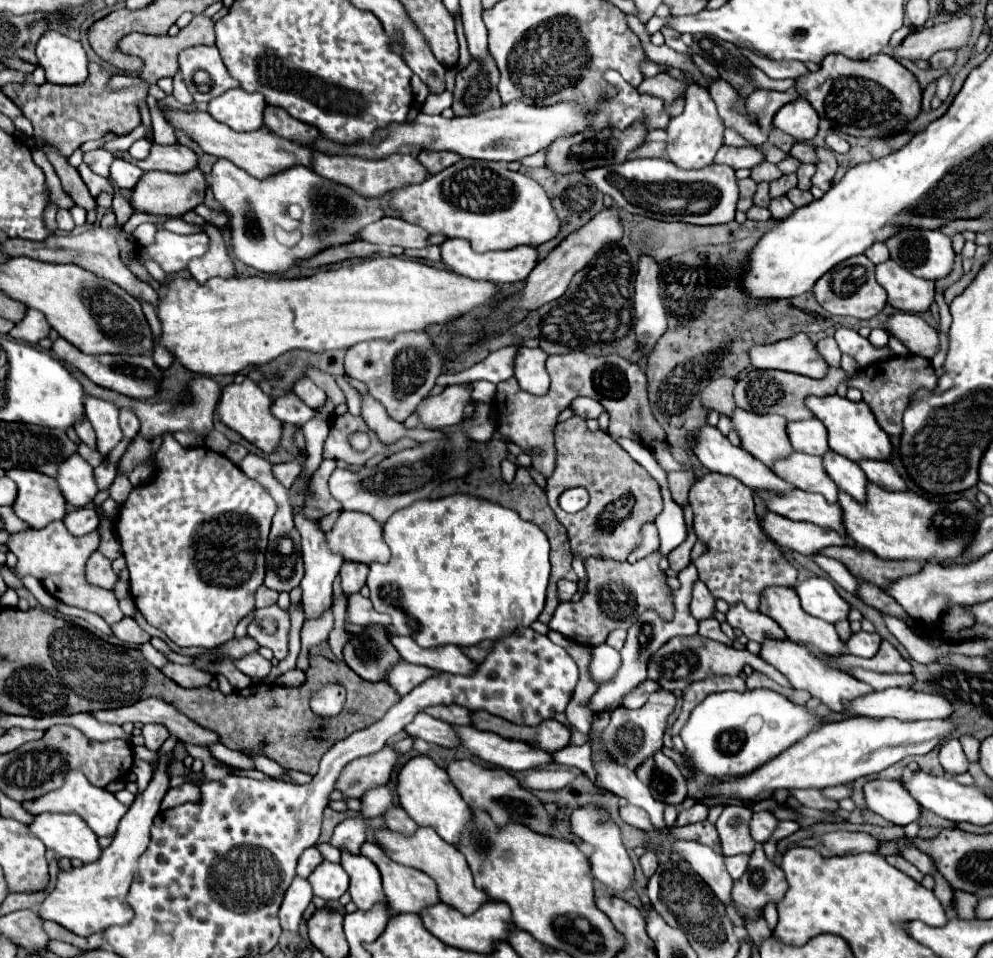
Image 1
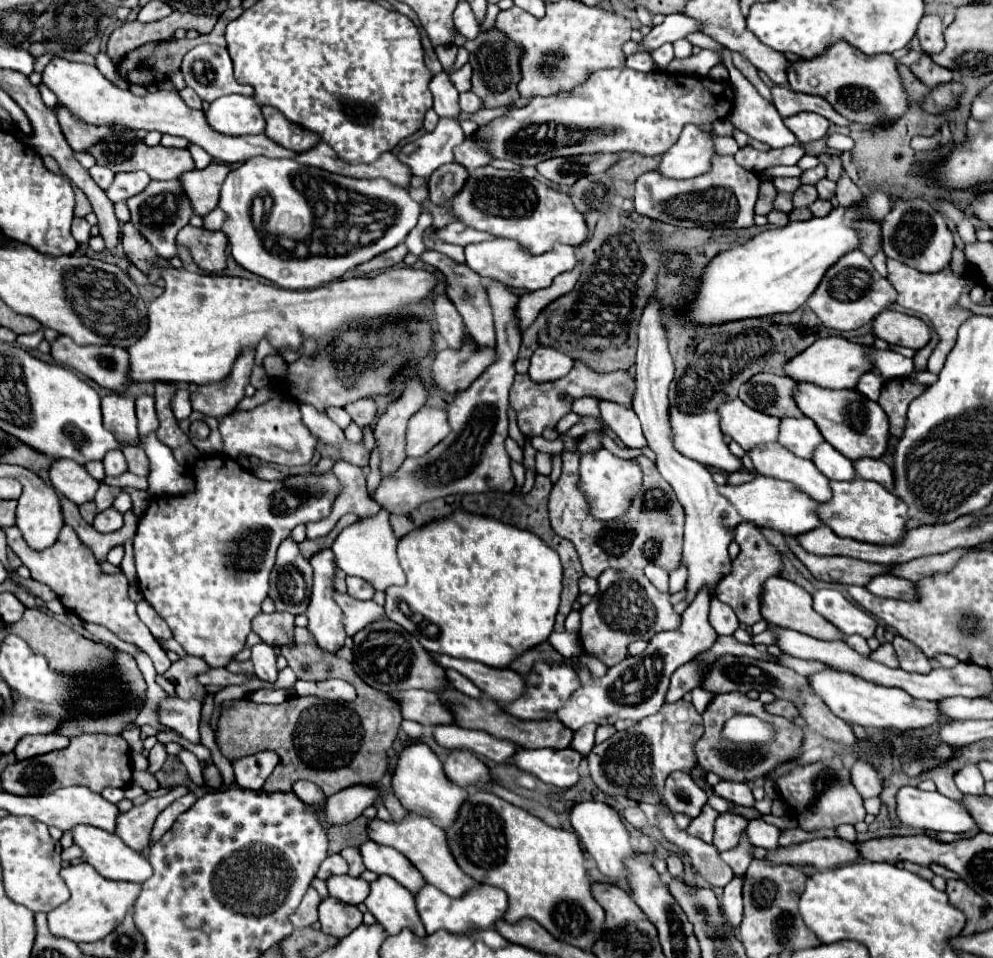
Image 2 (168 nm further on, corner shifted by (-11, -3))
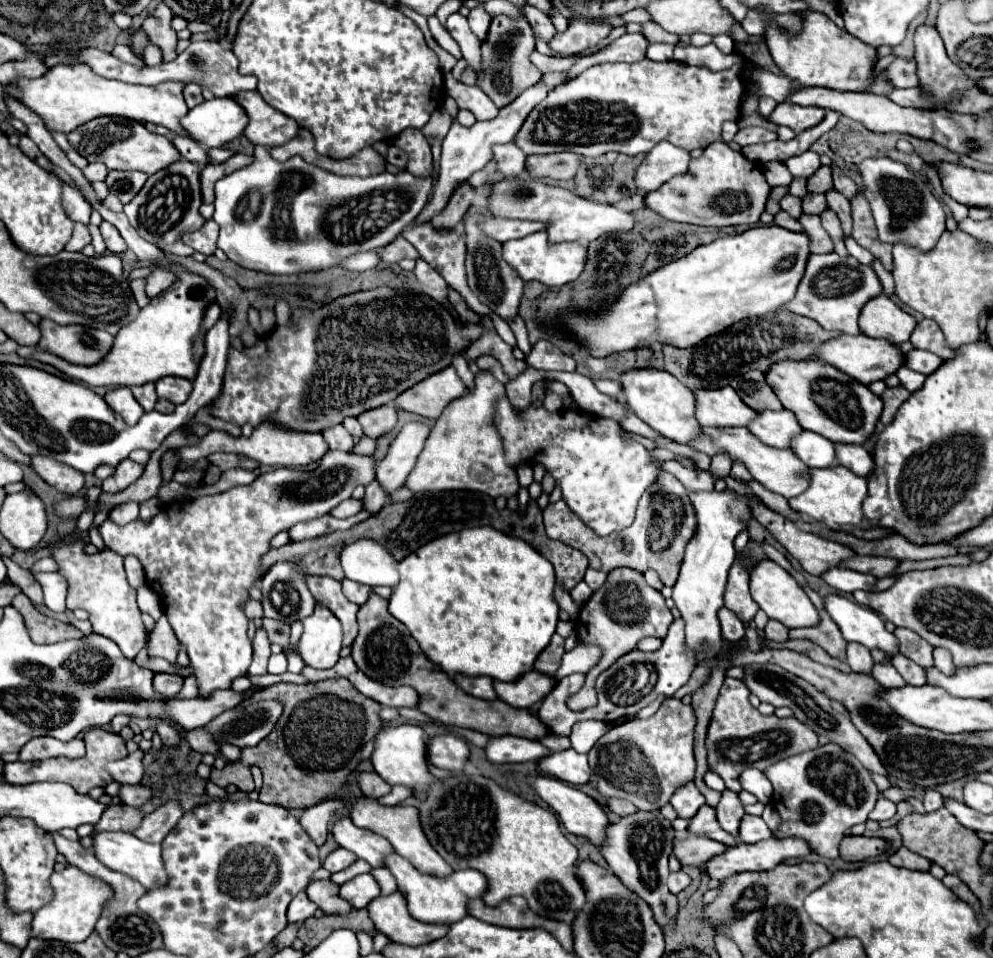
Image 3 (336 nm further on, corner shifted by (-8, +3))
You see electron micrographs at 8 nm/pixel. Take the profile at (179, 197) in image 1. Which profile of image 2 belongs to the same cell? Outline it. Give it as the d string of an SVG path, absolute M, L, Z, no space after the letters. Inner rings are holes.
M211 163L205 169L193 169L179 177L183 193L191 201L195 215L203 217L217 207L221 181L225 181L227 173L229 173L227 165Z

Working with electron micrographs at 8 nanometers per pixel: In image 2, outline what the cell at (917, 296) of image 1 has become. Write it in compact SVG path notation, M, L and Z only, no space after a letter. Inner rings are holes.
M887 259L887 279L891 281L891 285L897 289L897 303L899 303L900 308L903 311L910 312L913 314L919 315L919 318L922 319L931 330L934 330L937 335L939 335L939 345L935 347L933 355L929 357L929 367L927 371L939 375L941 369L943 369L943 363L949 355L949 351L955 347L955 341L957 341L957 333L961 323L971 315L966 308L963 308L957 299L967 283L967 277L959 279L951 273L951 269L947 267L943 273L917 273L917 269L911 269L895 259Z

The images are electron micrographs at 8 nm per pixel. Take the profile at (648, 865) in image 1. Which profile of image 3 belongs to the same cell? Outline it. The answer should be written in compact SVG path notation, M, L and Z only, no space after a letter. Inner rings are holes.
M688 835L686 839L682 839L674 845L674 855L680 859L682 865L702 867L716 853L724 853L724 849L728 849L728 847L708 839L704 835Z

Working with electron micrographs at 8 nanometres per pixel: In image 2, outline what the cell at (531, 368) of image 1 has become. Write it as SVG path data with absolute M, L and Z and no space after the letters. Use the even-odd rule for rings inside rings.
M539 347L531 357L529 375L537 383L557 381L571 371L571 365L573 365L573 359L567 357L565 353L559 353L551 347Z

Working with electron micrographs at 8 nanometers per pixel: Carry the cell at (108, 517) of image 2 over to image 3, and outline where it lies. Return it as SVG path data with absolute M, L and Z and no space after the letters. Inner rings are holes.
M128 501L128 503L122 503L120 507L114 507L112 515L108 515L108 519L112 519L118 525L126 525L126 523L136 521L138 513L140 513L140 503Z

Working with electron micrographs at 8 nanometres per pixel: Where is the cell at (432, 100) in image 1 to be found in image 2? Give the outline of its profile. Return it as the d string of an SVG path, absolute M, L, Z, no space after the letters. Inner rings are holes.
M467 91L467 93L461 93L461 95L459 95L459 107L461 107L461 111L465 111L465 113L475 113L475 111L479 111L483 105L479 103L479 97L475 97L475 93Z

